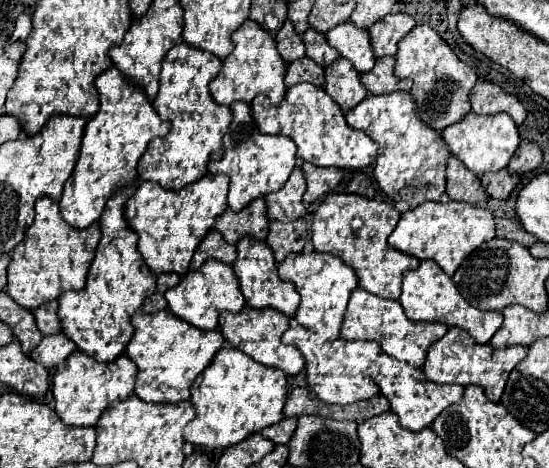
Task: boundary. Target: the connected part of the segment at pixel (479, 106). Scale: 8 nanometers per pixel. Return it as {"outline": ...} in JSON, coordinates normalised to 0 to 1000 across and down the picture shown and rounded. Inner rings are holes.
{"outline":[[[872,175],[872,179],[865,179],[862,192],[858,192],[858,201],[854,201],[854,218],[858,218],[858,235],[865,244],[887,248],[887,244],[920,239],[920,244],[927,244],[934,252],[934,261],[942,269],[960,248],[953,222],[938,205],[916,197],[909,184],[902,184],[894,175]]]}

